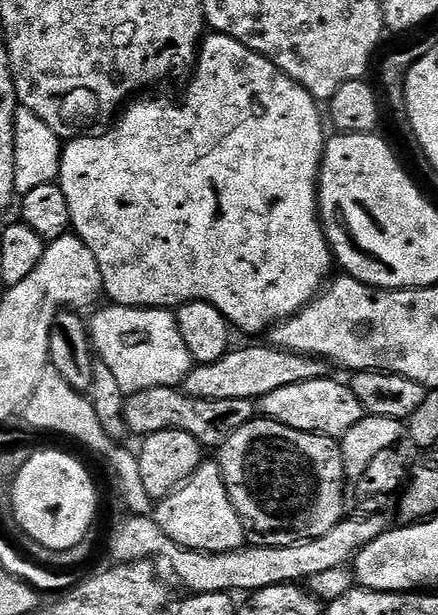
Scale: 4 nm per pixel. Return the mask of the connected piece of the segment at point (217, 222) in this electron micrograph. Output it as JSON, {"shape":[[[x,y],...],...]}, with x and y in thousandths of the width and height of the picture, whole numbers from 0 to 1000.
{"shape":[[[482,54],[457,68],[432,133],[436,137],[427,141],[418,167],[370,167],[363,161],[317,158],[292,166],[258,203],[233,216],[201,216],[146,231],[130,296],[139,314],[148,314],[148,327],[158,327],[169,380],[189,390],[212,418],[221,418],[235,473],[253,485],[247,488],[256,494],[274,499],[406,502],[420,493],[468,489],[493,499],[530,533],[546,537],[548,532],[564,545],[582,545],[600,537],[607,540],[621,528],[662,519],[717,489],[758,446],[756,402],[747,397],[747,382],[728,359],[728,270],[737,265],[742,193],[728,189],[731,169],[694,141],[635,115],[600,89],[571,83],[521,57]]]}

